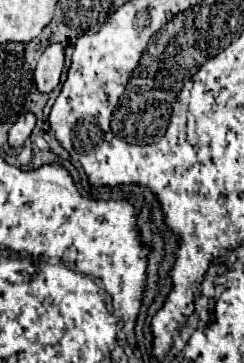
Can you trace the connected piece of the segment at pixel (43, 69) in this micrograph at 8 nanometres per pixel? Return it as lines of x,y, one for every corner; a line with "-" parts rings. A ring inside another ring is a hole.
59,42
51,44
43,52
43,56
39,58
39,64
35,68
35,82
41,92
49,94
53,88
59,86
61,74
63,74
63,62
65,62
65,54
63,54
63,46

